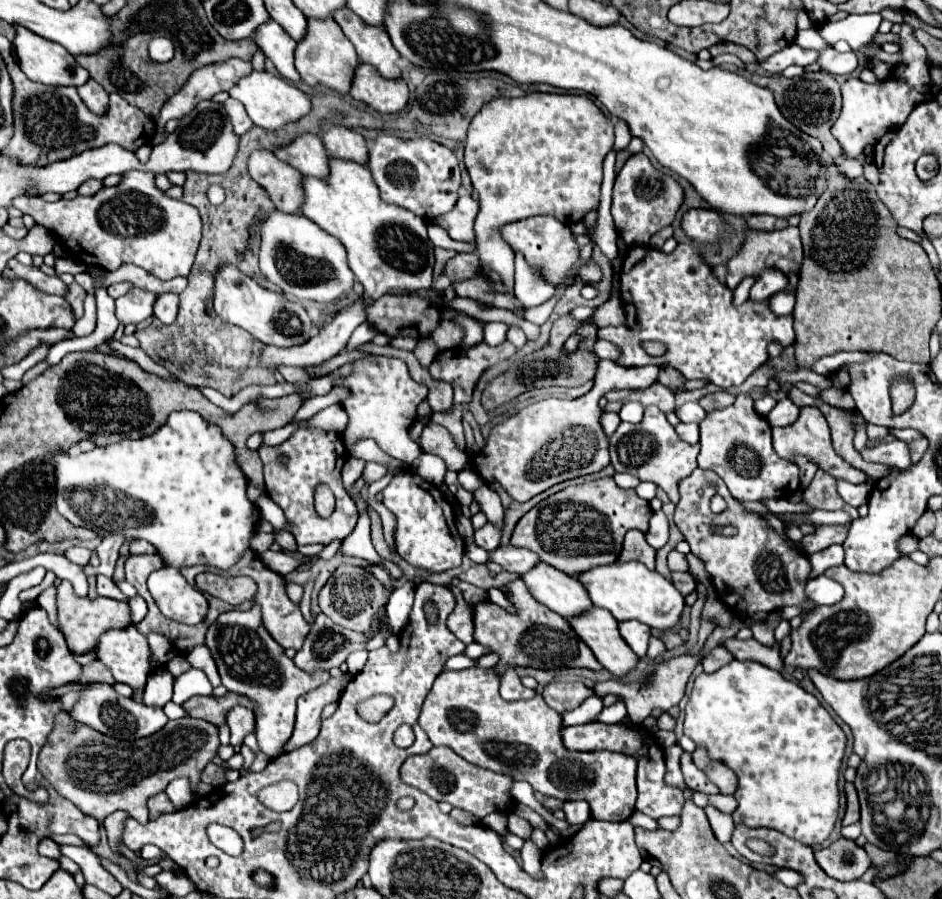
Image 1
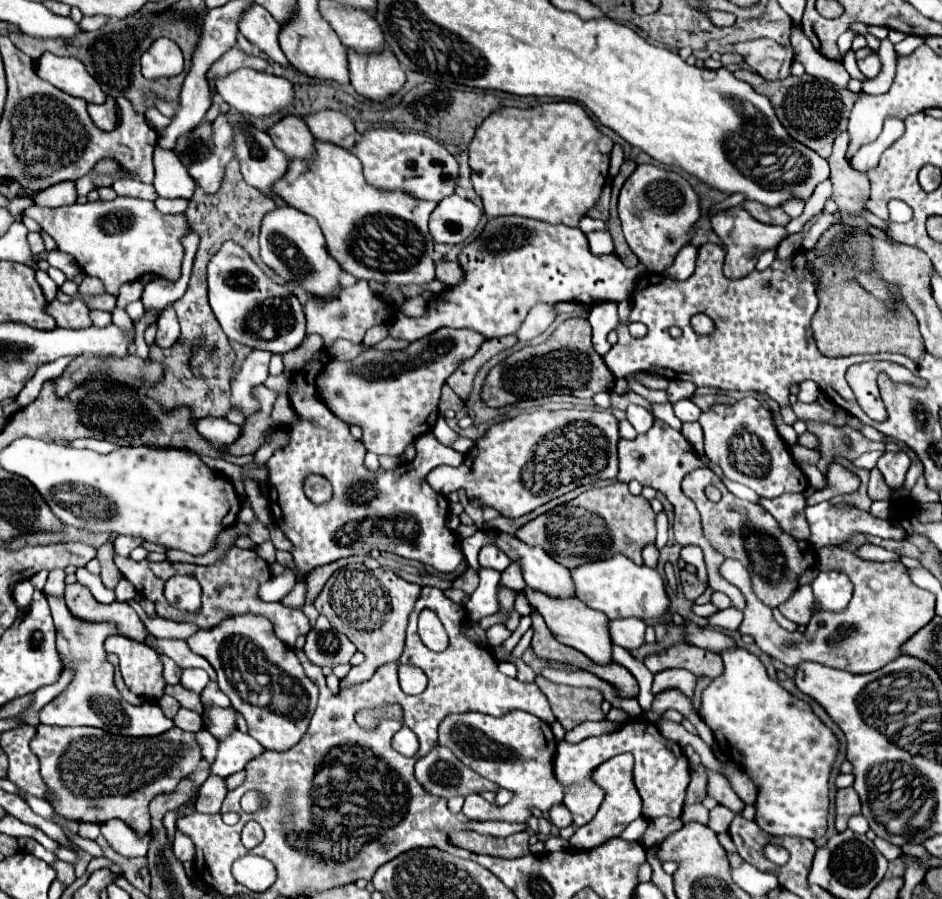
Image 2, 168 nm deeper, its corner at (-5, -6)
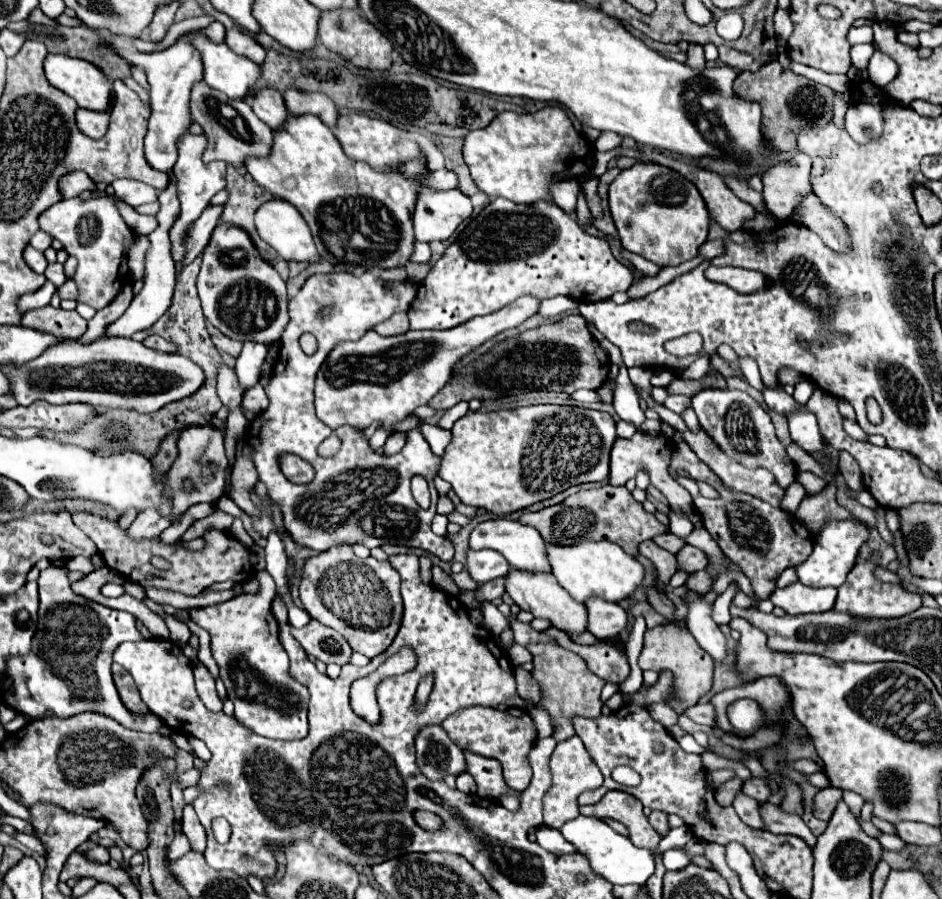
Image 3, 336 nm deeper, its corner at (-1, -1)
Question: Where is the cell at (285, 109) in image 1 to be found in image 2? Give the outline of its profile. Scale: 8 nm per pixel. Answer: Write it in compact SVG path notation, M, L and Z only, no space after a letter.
M239 68L223 78L215 78L215 90L223 102L247 116L269 116L293 102L293 84L289 80L251 68Z

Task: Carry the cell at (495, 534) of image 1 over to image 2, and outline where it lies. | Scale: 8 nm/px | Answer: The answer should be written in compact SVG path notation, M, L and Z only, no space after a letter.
M485 546L485 548L479 552L479 564L481 564L483 568L493 568L493 570L497 570L497 572L503 572L503 570L511 564L511 560L509 560L507 556L503 556L503 552L501 552L499 548L495 548L495 546Z

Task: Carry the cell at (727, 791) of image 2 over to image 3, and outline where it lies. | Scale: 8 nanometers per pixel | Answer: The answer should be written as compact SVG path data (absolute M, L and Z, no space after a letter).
M737 793L735 799L733 799L733 809L737 811L739 819L743 823L747 823L749 827L753 829L763 829L763 823L761 823L761 817L759 817L759 811L757 811L757 801L743 795L743 793Z

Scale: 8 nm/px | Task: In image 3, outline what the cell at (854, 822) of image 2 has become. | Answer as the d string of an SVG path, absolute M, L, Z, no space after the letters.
M843 791L843 801L849 805L851 813L853 813L855 817L859 817L861 807L863 807L863 797L861 797L861 795L855 795L855 793L851 793L851 791Z

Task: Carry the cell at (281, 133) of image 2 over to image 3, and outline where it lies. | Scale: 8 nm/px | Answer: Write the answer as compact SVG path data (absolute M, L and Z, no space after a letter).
M261 89L261 91L255 91L251 97L249 97L249 103L255 111L255 115L267 123L273 131L281 129L285 125L285 121L289 119L289 111L285 107L285 101L283 101L283 95L275 89Z

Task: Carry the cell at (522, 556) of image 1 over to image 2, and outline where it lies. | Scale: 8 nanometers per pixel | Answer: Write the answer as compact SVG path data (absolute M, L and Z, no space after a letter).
M511 562L511 566L501 574L499 586L509 588L509 590L515 590L515 592L523 592L523 588L525 588L527 584L525 584L525 580L523 580L523 576L521 576L521 568L517 568L517 564Z

